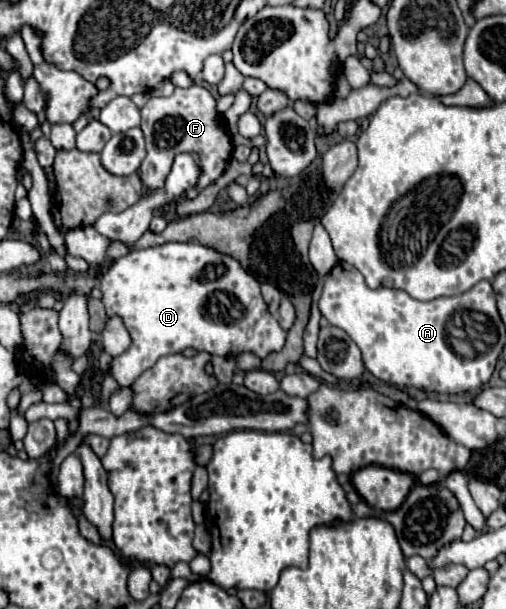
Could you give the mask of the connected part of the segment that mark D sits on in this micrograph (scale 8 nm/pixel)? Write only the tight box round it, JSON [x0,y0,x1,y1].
[100,243,286,385]

